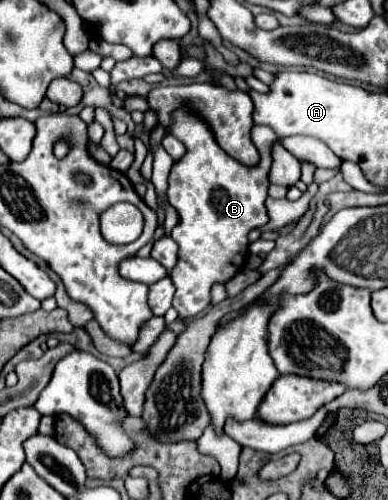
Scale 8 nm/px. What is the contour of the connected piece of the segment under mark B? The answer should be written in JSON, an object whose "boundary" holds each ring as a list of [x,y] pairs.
{"boundary":[[[187,109],[175,111],[171,133],[187,147],[187,153],[175,161],[169,173],[169,203],[179,215],[179,223],[170,234],[179,245],[179,261],[171,271],[171,281],[177,289],[173,307],[177,309],[179,319],[191,319],[209,307],[211,287],[215,283],[225,285],[244,267],[249,255],[249,231],[263,227],[269,221],[265,199],[273,163],[273,144],[281,143],[299,162],[308,161],[317,168],[339,169],[341,159],[315,137],[297,135],[281,139],[270,127],[258,125],[254,126],[254,134],[258,134],[258,142],[265,142],[265,147],[259,147],[261,161],[257,167],[245,167],[221,151],[207,125]]]}

